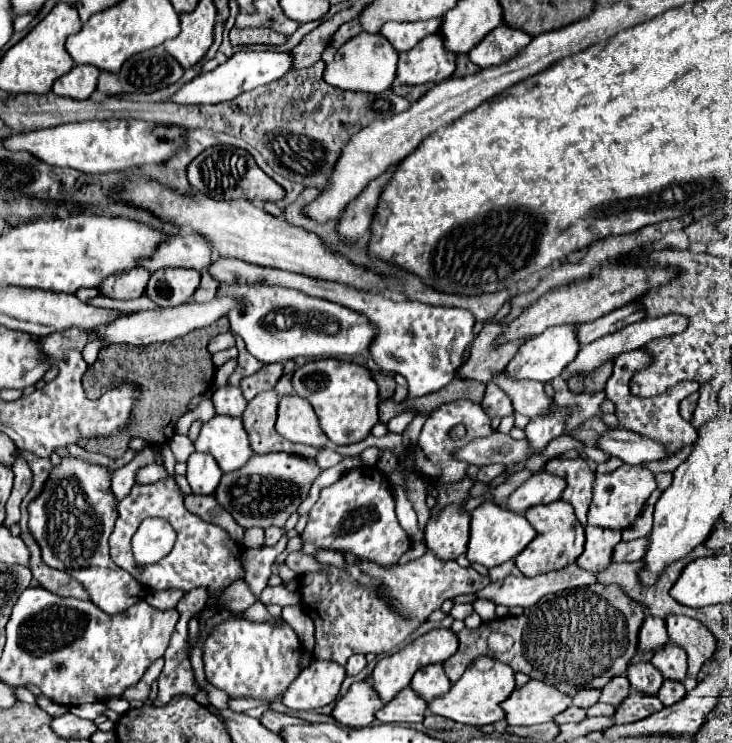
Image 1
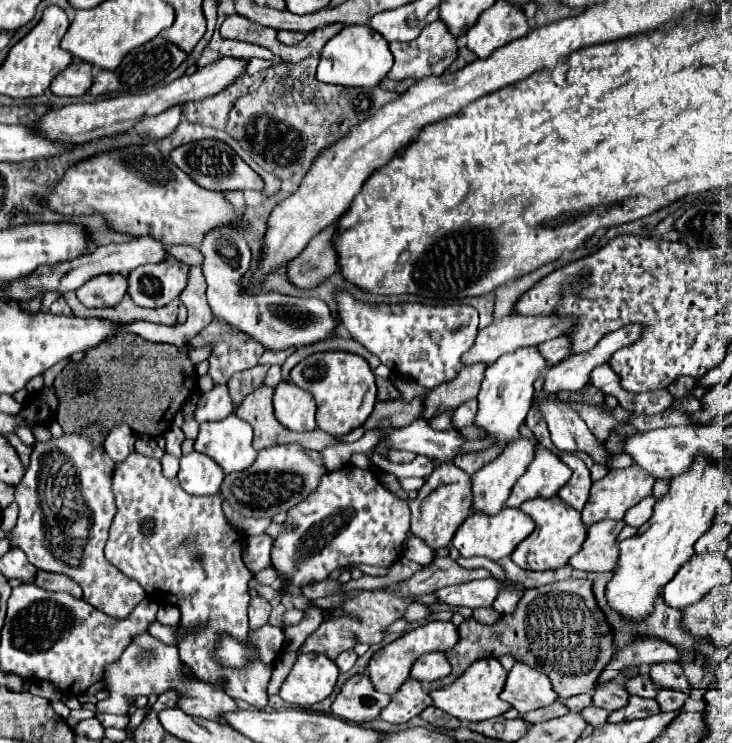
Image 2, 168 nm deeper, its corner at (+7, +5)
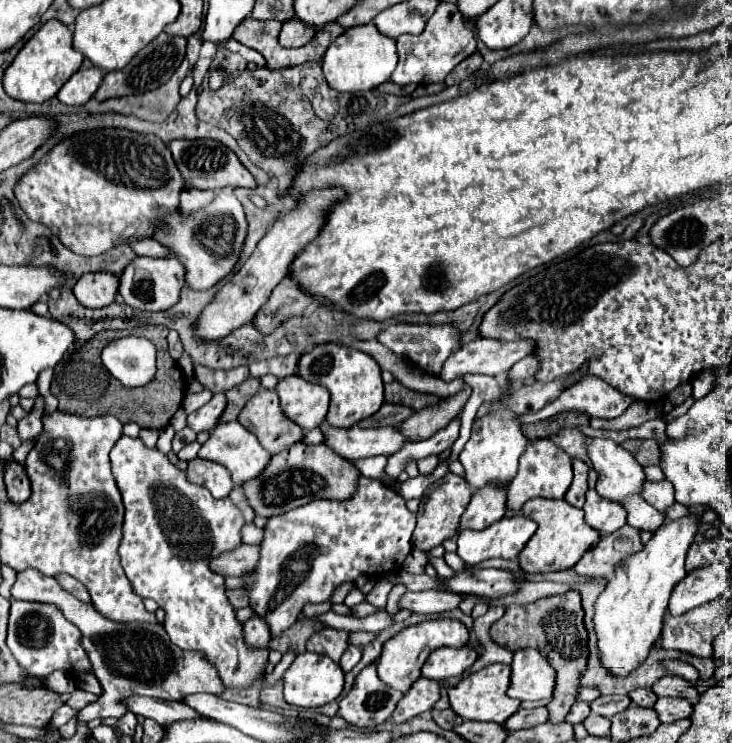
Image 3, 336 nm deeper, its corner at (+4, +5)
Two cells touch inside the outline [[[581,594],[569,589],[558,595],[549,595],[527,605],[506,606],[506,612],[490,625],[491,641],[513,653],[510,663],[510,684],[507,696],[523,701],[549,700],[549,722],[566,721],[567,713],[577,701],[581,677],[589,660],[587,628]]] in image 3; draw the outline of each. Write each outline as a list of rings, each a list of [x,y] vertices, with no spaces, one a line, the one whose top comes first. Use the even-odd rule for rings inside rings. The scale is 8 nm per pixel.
[[[569,589],[558,595],[549,595],[527,605],[506,606],[506,612],[497,622],[490,625],[491,641],[501,648],[515,653],[523,648],[538,650],[556,671],[556,685],[552,700],[546,705],[549,711],[549,722],[566,721],[567,713],[577,701],[581,688],[581,677],[586,673],[589,660],[587,647],[587,628],[581,594],[578,590]]]
[[[523,648],[513,653],[507,696],[523,701],[549,700],[556,685],[556,671],[538,650]]]

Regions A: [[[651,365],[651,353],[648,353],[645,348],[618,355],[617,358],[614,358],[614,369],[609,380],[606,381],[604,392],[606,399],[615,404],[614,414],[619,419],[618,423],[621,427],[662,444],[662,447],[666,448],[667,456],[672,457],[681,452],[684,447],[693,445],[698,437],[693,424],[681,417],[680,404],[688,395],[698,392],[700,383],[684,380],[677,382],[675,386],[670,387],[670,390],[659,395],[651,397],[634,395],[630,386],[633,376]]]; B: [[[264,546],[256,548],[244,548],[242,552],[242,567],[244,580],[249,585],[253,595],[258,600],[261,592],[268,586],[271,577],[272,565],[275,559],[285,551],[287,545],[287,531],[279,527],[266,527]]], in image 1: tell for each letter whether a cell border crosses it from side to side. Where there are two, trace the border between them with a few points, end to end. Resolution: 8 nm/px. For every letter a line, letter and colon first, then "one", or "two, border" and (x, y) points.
A: one
B: two, border (283, 529), (276, 543), (264, 546)

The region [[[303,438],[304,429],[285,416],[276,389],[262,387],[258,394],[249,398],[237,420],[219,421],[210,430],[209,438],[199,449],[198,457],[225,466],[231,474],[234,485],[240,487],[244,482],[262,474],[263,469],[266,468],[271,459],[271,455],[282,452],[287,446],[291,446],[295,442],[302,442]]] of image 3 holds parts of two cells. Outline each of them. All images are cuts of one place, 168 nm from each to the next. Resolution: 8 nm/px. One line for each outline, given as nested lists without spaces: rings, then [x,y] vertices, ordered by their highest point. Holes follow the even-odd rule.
[[[260,388],[258,394],[251,396],[243,406],[237,420],[247,430],[253,432],[261,446],[272,455],[282,452],[287,446],[291,446],[295,442],[302,442],[304,438],[304,429],[301,429],[295,422],[285,416],[276,389]]]
[[[238,420],[231,422],[219,421],[210,430],[209,438],[203,443],[198,452],[198,457],[205,460],[212,460],[212,462],[217,462],[217,464],[225,466],[231,474],[234,485],[239,487],[244,482],[262,474],[263,469],[266,468],[271,459],[271,455],[261,446],[259,440],[257,440],[257,436],[241,425]]]

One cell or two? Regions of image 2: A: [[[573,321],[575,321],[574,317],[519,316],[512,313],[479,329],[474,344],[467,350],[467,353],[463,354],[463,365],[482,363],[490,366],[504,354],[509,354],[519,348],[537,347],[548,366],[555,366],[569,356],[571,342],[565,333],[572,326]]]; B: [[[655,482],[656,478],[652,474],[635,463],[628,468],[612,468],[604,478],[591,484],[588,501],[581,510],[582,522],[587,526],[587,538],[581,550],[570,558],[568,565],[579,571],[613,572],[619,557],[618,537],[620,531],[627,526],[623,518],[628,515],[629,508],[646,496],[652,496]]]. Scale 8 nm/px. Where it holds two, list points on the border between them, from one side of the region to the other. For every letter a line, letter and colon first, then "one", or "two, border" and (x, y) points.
A: two, border (564, 335), (560, 334), (547, 339), (536, 346)
B: two, border (622, 520), (601, 520), (587, 527)

